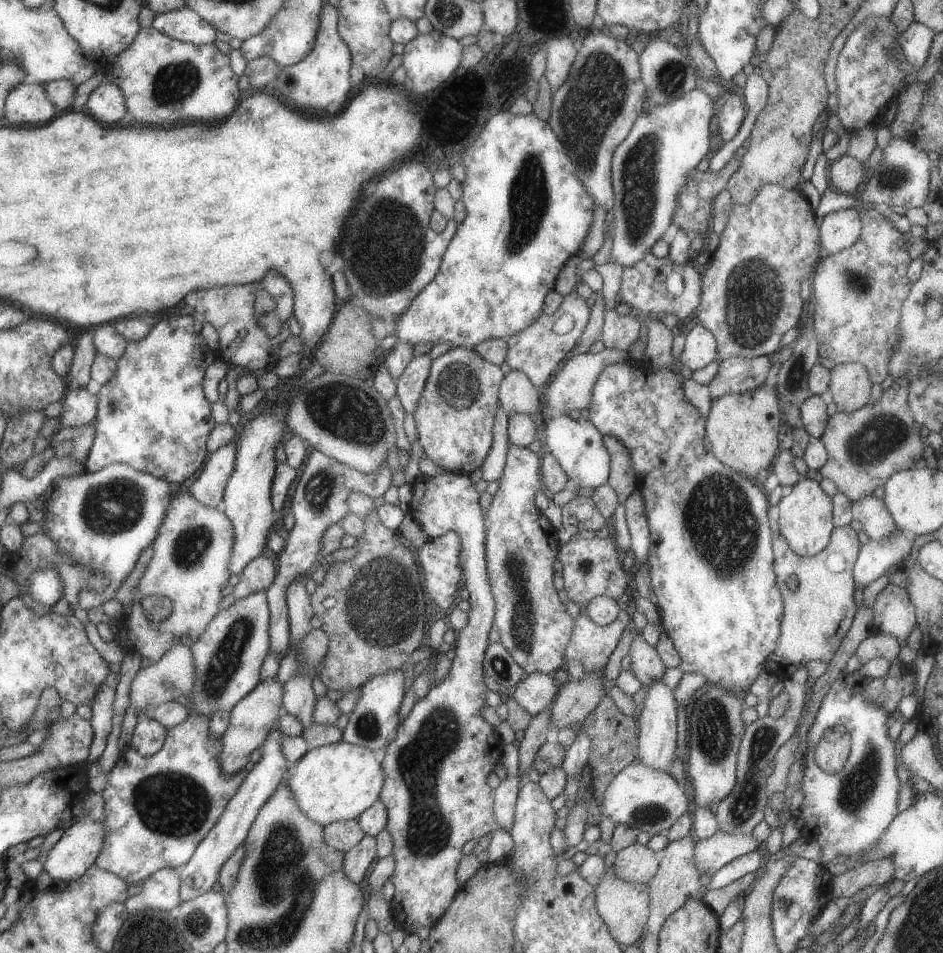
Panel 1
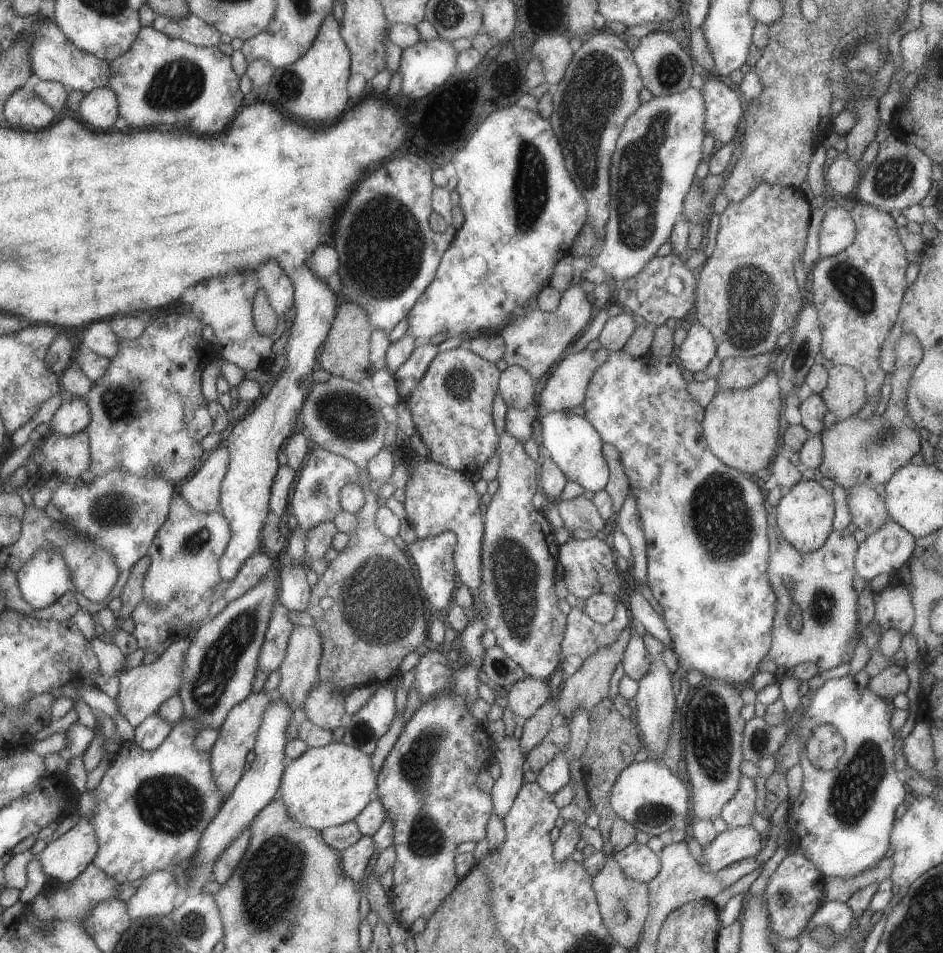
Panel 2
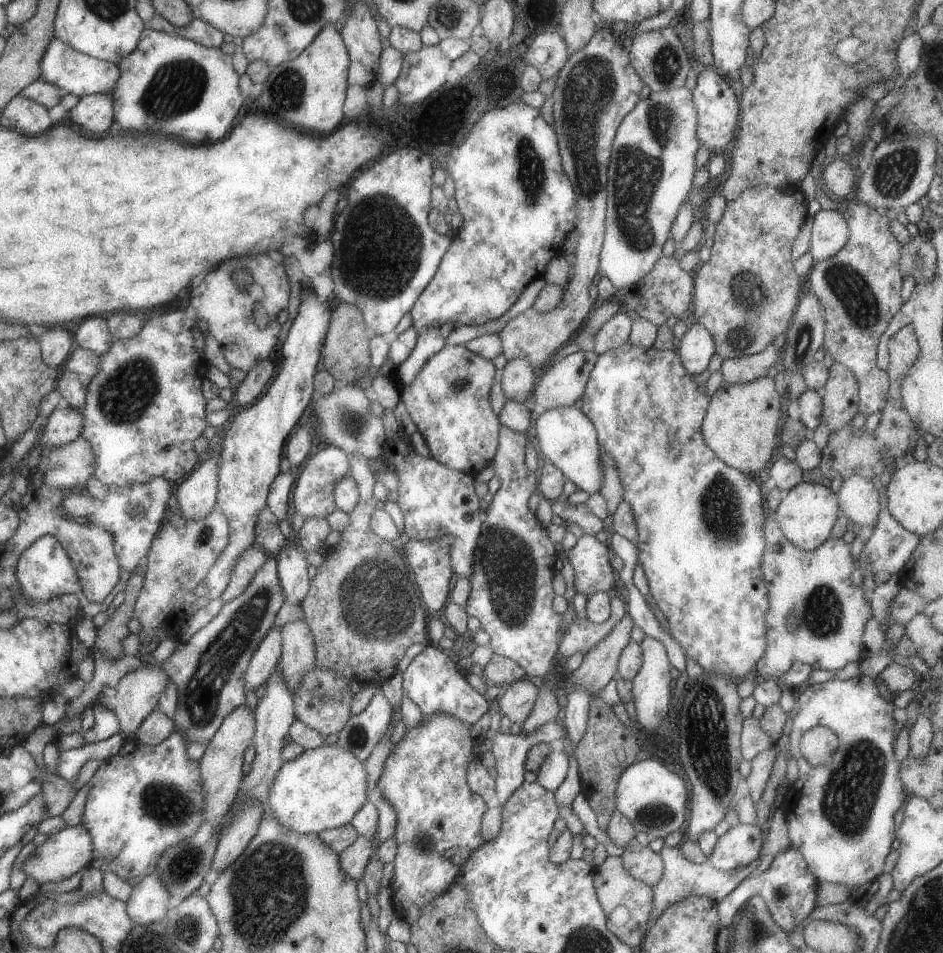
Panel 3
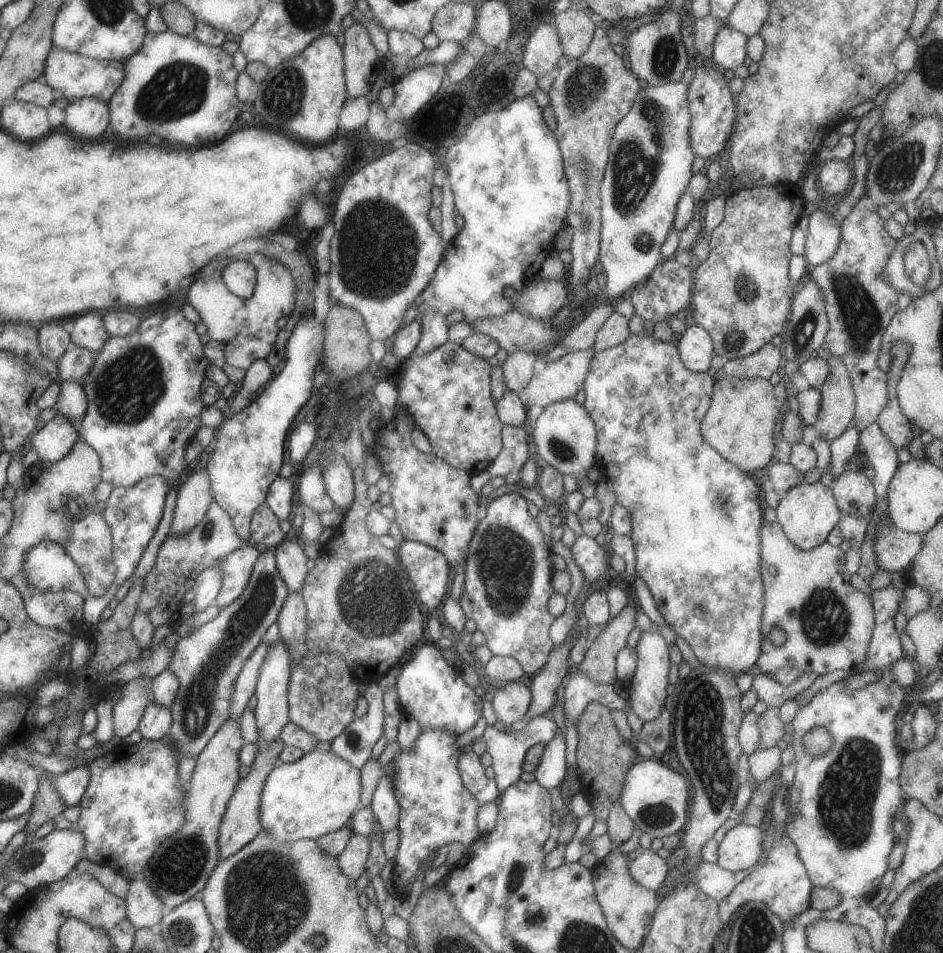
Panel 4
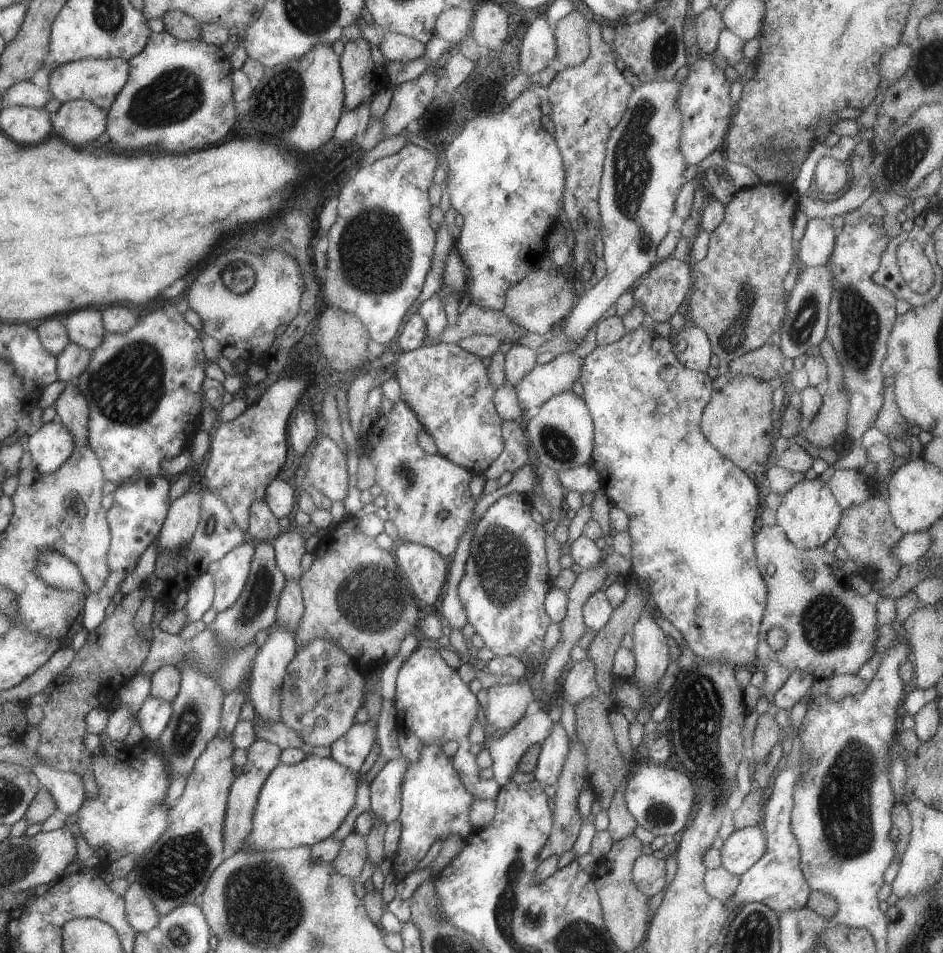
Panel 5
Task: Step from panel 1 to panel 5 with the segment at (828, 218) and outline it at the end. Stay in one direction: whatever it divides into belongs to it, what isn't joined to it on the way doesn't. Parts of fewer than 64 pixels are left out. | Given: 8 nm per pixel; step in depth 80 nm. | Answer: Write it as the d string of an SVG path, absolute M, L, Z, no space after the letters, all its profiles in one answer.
M822 218L808 219L795 255L796 261L805 267L825 266L833 252L836 233Z

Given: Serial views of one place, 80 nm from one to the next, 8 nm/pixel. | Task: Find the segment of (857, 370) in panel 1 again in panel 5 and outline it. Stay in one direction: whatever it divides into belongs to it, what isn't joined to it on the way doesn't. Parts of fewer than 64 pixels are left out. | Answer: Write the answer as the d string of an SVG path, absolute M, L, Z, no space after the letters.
M825 338L818 344L821 357L826 364L827 387L822 394L822 405L810 420L808 428L803 428L802 436L817 448L834 446L844 432L848 413L848 388L835 349Z

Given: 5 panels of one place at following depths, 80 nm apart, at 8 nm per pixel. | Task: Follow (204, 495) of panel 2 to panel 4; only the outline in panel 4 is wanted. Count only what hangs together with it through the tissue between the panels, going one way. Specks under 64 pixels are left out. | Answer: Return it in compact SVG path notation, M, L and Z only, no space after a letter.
M206 468L193 472L181 481L177 489L170 533L183 534L193 529L205 516L209 504L213 501Z

